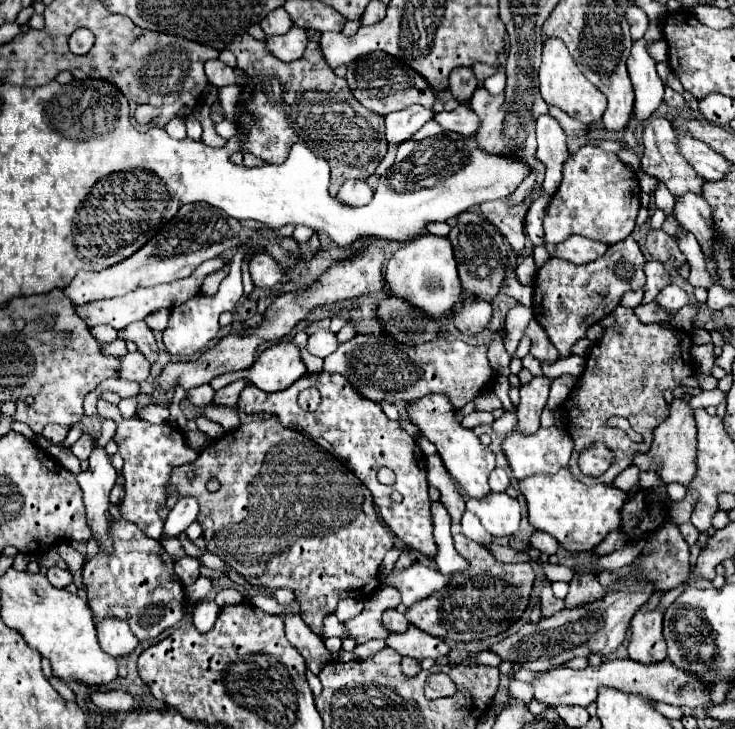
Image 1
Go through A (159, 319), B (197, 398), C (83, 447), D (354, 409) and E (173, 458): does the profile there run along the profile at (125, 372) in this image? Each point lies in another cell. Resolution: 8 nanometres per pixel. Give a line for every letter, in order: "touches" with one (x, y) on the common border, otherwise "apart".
A: apart
B: apart
C: apart
D: apart
E: apart

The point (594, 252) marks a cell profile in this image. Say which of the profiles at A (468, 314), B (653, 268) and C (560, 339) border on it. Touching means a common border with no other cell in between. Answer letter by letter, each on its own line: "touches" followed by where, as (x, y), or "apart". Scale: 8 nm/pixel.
A: apart
B: apart
C: touches (580, 264)

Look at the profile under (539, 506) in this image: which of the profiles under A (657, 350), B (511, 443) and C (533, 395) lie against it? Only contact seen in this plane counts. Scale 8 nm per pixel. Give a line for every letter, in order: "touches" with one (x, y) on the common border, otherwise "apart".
A: touches (584, 482)
B: touches (543, 472)
C: apart

